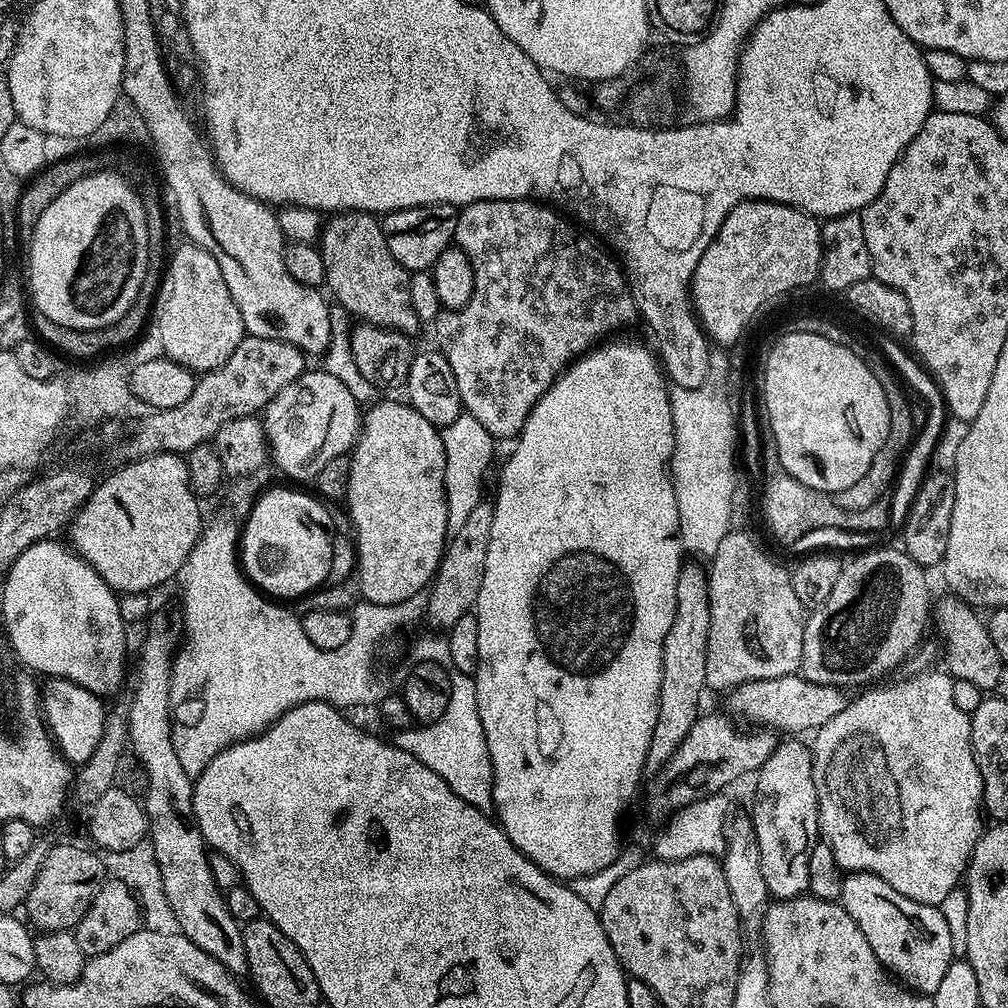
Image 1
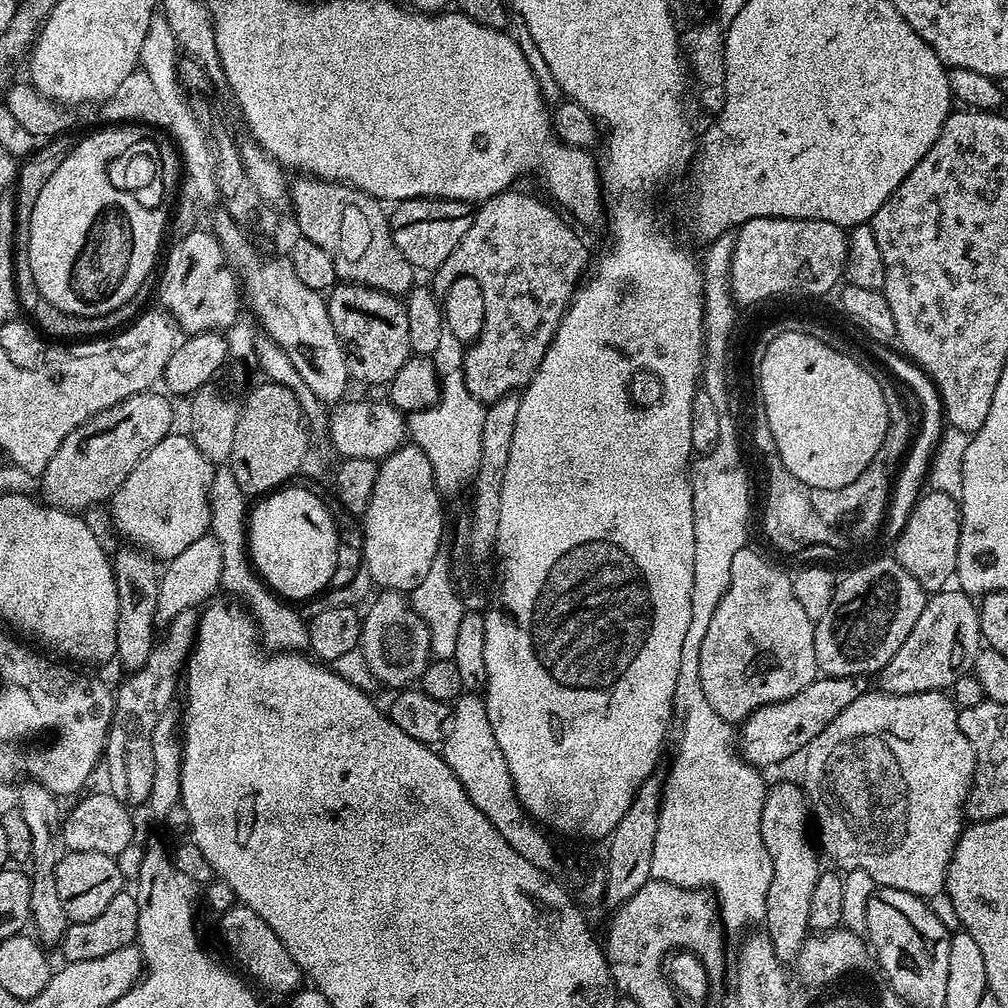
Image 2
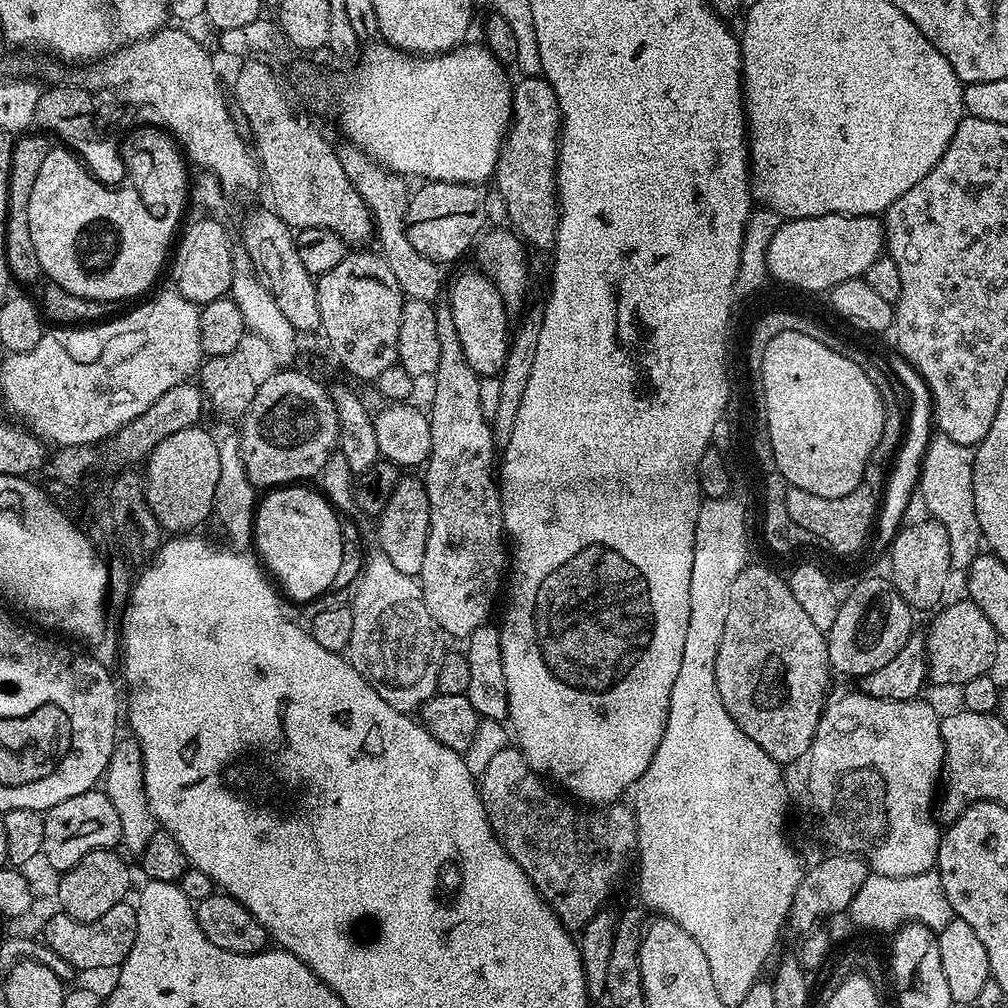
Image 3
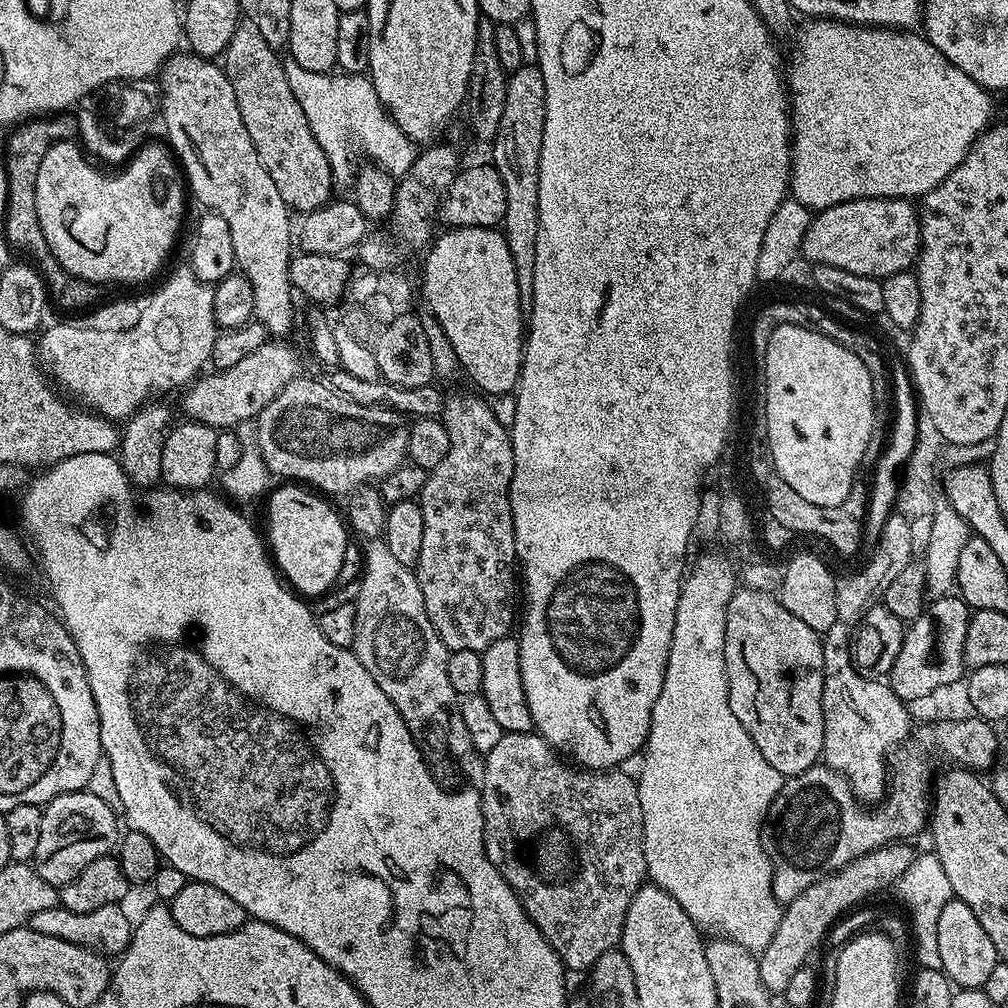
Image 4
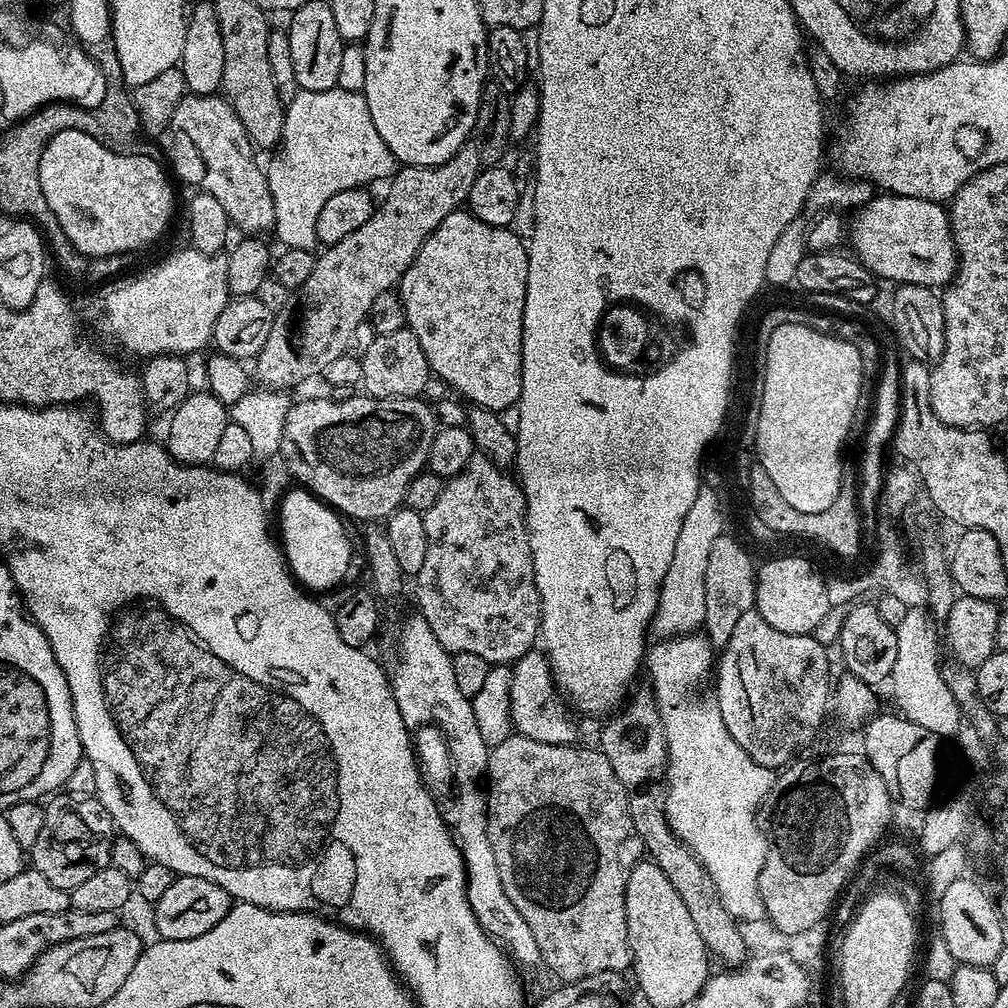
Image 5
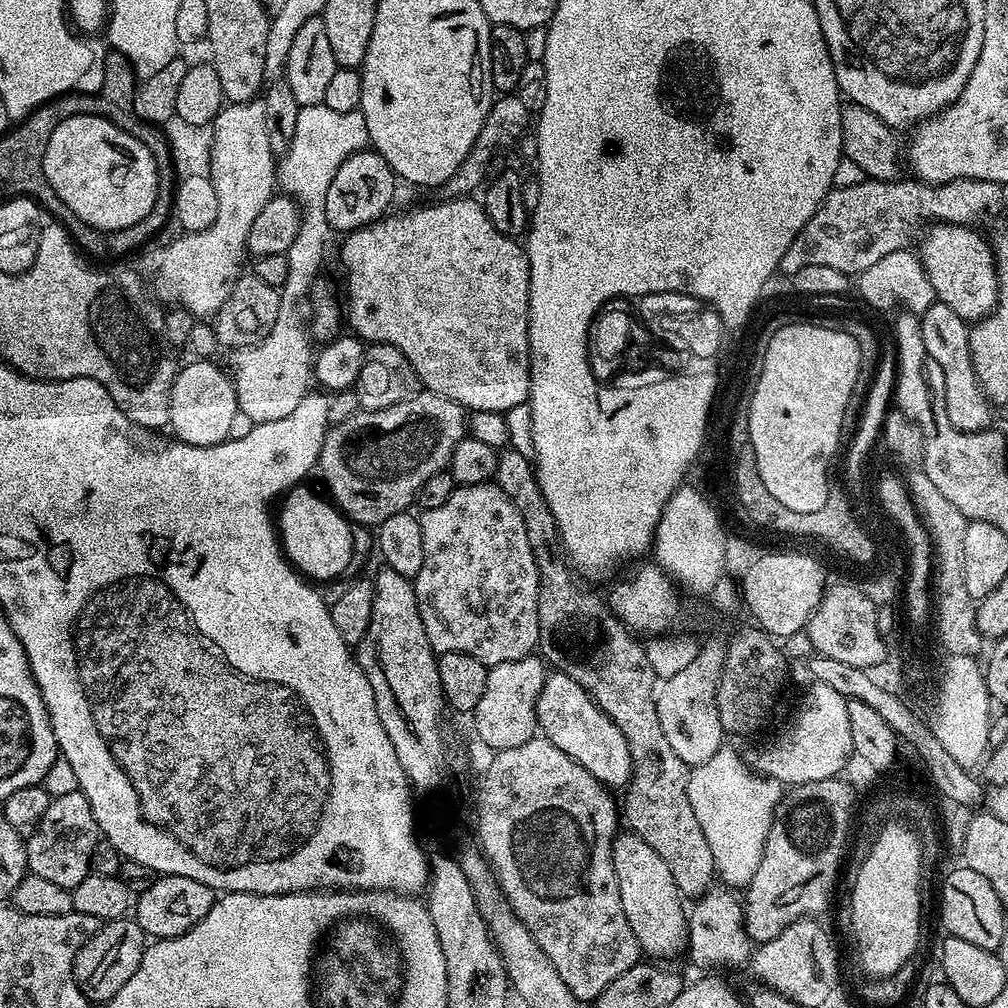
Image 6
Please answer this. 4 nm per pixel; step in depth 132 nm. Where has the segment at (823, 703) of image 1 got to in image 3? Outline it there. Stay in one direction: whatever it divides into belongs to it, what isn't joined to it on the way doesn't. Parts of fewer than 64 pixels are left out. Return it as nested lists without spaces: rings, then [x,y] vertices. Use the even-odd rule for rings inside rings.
[[[961,598],[953,604],[947,604],[935,613],[937,616],[924,636],[924,649],[928,651],[928,680],[936,684],[962,686],[970,682],[970,678],[978,678],[993,671],[998,637],[994,626],[990,626],[987,621],[986,614],[982,614],[982,610],[978,610],[972,600]]]

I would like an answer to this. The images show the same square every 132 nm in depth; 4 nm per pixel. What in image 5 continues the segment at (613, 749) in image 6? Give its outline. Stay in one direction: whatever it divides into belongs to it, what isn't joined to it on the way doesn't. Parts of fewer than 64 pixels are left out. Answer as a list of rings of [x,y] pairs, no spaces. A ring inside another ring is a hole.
[[[533,650],[522,654],[522,658],[518,658],[511,665],[511,670],[510,718],[513,729],[521,736],[534,738],[534,742],[576,744],[578,738],[576,724],[572,721],[573,713],[569,705],[562,702],[556,685],[552,683],[552,671],[543,651]]]

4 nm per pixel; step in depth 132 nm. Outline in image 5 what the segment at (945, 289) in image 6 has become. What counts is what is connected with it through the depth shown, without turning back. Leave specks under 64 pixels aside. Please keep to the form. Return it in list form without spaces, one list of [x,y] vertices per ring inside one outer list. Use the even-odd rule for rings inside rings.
[[[876,194],[853,216],[856,217],[852,226],[850,222],[851,251],[873,276],[881,281],[893,280],[896,286],[917,284],[933,290],[952,283],[958,257],[952,240],[952,223],[948,221],[948,208],[943,203],[926,198]]]

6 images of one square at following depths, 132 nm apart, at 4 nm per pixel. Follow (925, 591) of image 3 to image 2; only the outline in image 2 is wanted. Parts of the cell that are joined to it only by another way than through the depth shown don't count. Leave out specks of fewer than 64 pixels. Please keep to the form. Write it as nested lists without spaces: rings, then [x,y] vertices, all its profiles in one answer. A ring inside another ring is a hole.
[[[925,491],[917,503],[913,506],[911,514],[901,533],[894,540],[893,557],[907,570],[913,574],[915,580],[923,586],[927,593],[943,591],[948,580],[952,580],[956,572],[958,542],[960,541],[960,506],[959,501],[941,491]]]

